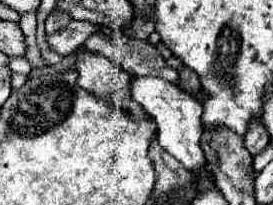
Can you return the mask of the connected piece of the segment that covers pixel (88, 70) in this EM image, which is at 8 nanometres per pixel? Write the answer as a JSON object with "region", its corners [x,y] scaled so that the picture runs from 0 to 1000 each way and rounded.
{"region":[[[297,254],[275,312],[289,351],[282,410],[370,478],[407,468],[451,537],[465,537],[487,576],[524,576],[531,537],[509,507],[487,507],[473,468],[473,390],[480,361],[429,332],[399,283],[341,254]]]}

